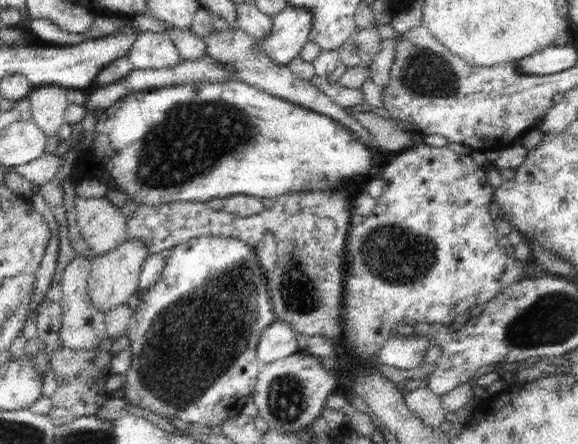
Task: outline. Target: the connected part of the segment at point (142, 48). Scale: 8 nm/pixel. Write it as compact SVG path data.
M167 32L137 33L136 41L127 55L137 69L169 68L183 61Z

